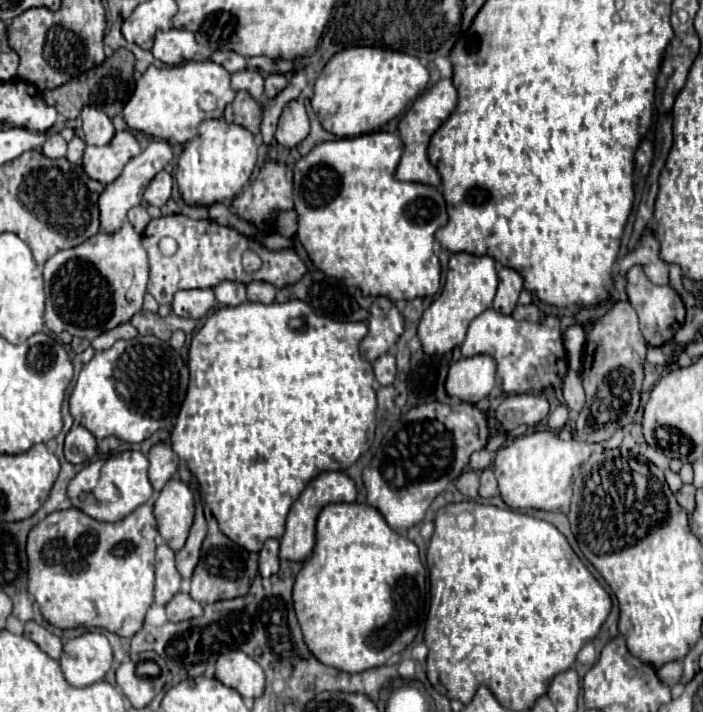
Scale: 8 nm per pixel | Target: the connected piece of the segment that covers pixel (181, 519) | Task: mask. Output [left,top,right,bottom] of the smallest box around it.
[155,477,195,551]

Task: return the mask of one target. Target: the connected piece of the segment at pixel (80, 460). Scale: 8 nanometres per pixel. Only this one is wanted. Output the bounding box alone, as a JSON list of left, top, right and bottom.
[65,425,97,465]

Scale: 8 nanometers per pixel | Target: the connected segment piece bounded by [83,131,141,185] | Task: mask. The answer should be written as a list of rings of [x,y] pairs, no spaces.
[[[121,131],[111,139],[111,143],[103,147],[87,145],[83,153],[83,169],[91,179],[109,185],[121,175],[127,161],[139,153],[141,147],[133,133]]]

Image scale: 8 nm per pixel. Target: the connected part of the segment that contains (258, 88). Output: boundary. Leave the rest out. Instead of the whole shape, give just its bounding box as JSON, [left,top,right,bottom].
[231,69,263,101]

